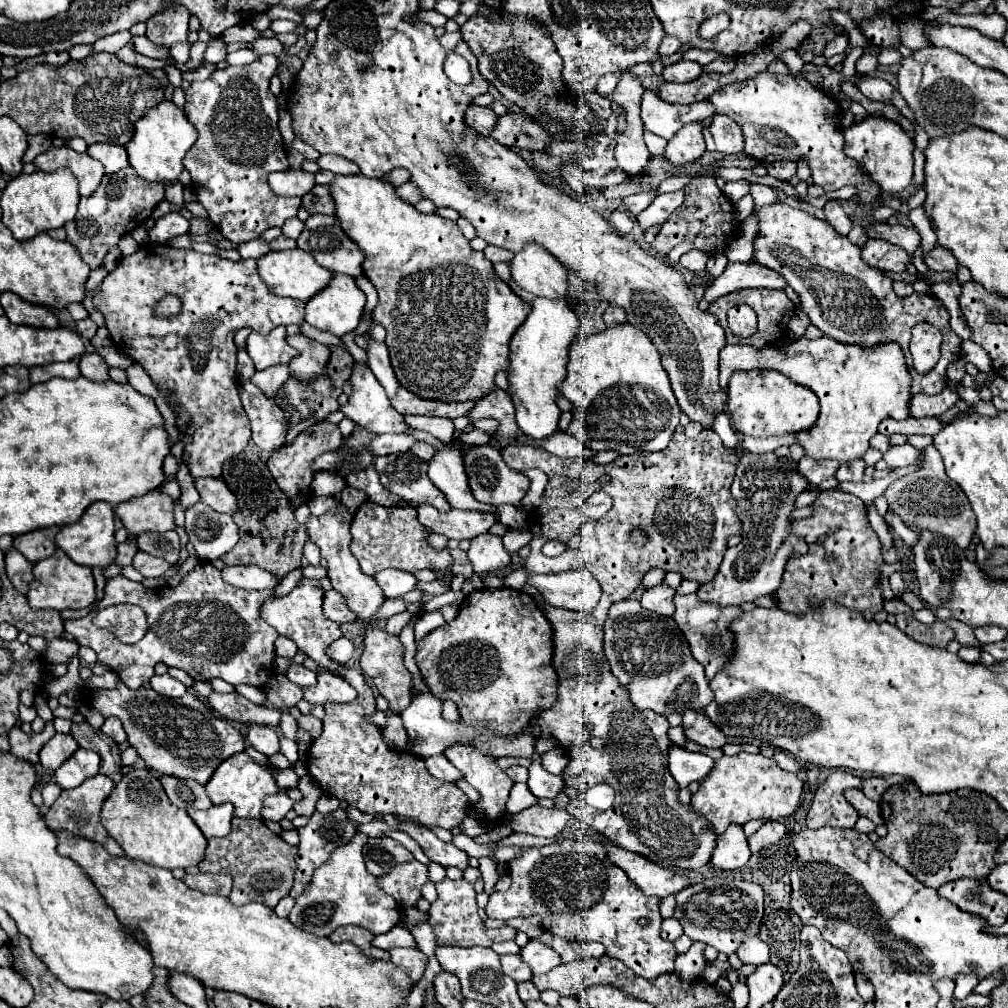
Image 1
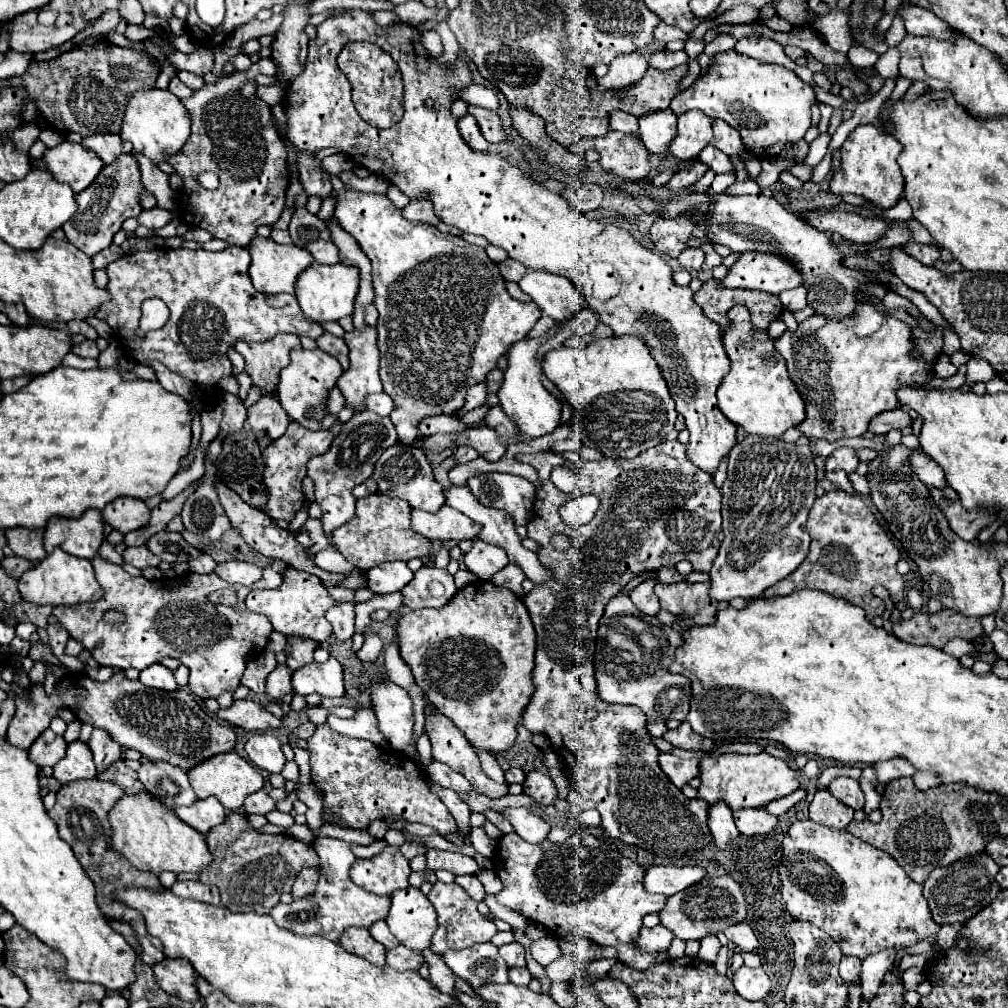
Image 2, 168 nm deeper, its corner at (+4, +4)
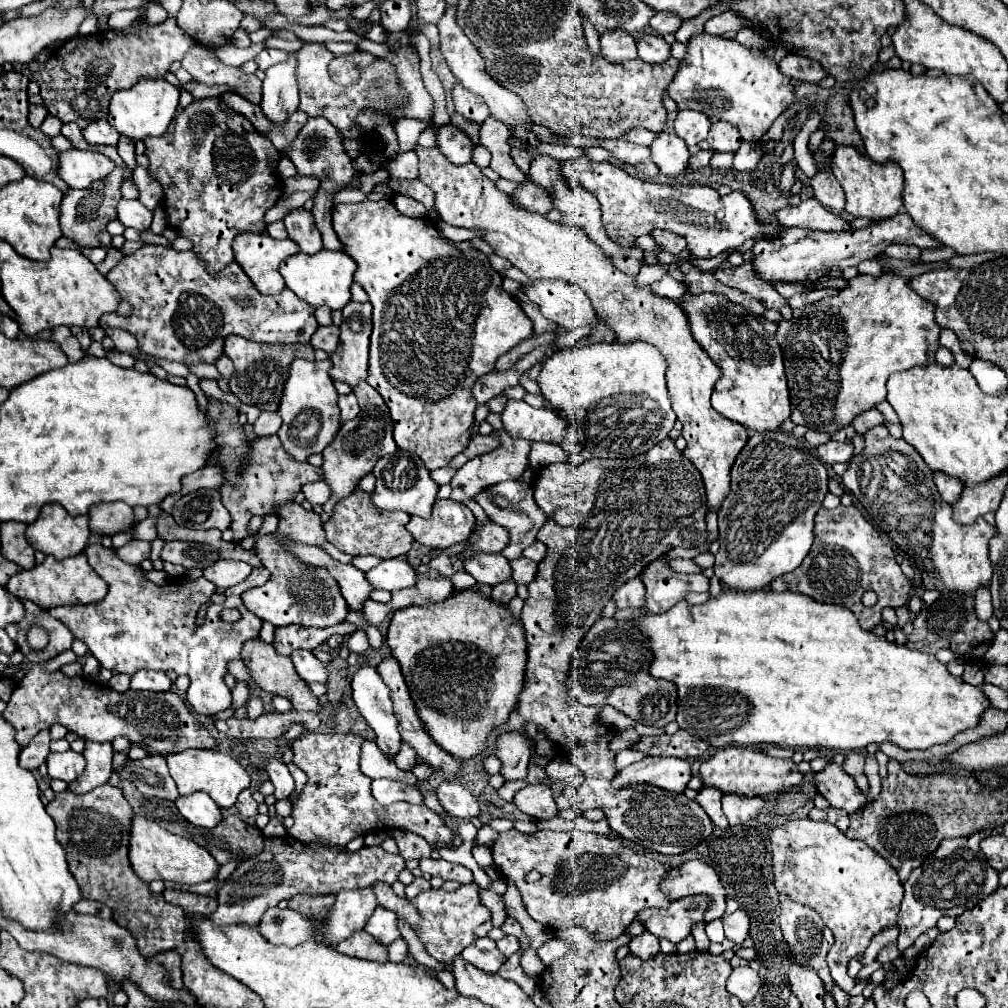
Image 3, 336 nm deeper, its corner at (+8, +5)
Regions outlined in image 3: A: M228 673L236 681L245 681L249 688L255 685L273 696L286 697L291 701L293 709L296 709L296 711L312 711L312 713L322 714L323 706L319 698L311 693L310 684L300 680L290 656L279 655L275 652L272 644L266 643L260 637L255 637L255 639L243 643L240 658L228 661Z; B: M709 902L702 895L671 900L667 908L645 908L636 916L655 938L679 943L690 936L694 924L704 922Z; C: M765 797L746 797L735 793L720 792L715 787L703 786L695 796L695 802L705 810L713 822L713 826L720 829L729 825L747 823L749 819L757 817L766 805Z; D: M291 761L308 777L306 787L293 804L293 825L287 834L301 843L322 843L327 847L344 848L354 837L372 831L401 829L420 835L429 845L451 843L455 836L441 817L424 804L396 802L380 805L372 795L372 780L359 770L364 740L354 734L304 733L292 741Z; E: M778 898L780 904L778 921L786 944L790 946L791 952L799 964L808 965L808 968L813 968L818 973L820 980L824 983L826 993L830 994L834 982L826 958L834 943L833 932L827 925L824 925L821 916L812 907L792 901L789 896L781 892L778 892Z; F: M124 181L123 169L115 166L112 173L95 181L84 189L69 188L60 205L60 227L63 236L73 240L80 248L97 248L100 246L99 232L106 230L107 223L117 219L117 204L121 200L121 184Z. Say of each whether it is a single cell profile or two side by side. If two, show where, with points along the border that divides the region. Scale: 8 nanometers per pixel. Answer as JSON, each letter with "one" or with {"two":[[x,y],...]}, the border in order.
{"A":{"two":[[240,657],[240,660],[246,666],[250,681],[253,684]]},"B":"one","C":{"two":[[723,794],[720,798],[721,809],[729,824]]},"D":"one","E":"one","F":"one"}

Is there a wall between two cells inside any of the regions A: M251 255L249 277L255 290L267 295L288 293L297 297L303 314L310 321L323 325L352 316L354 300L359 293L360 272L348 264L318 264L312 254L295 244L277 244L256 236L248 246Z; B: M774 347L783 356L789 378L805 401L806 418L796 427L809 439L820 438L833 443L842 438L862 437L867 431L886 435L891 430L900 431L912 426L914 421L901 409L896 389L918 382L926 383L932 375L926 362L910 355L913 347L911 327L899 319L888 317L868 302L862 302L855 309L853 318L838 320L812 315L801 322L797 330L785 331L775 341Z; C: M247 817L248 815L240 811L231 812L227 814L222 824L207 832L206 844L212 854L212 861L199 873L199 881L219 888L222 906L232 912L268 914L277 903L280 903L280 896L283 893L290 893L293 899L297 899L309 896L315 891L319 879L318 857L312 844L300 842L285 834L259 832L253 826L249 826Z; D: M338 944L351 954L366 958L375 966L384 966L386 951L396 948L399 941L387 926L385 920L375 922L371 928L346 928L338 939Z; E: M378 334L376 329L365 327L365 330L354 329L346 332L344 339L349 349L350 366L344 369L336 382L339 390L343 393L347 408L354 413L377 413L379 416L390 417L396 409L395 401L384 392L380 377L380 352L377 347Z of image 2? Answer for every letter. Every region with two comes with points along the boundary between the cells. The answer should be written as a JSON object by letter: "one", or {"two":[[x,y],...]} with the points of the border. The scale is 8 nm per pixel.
{"A":{"two":[[315,261],[296,278],[294,293]]},"B":{"two":[[899,407],[875,415],[869,422],[869,430]]},"C":{"two":[[316,868],[311,865],[304,866],[294,877],[290,892]]},"D":{"two":[[368,929],[370,935],[386,950]]},"E":{"two":[[383,391],[370,394],[366,398],[367,411]]}}

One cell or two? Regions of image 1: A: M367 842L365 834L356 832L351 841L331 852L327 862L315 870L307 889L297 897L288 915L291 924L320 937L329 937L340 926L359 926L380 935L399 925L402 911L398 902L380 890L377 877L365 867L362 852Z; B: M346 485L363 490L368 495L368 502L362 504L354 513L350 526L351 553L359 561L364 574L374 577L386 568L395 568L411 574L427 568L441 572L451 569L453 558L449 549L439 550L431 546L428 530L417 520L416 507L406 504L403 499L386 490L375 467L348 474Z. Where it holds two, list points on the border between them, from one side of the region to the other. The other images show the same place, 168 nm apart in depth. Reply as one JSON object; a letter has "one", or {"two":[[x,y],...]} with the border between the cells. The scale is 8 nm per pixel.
{"A":"one","B":{"two":[[368,501],[375,501],[383,505],[405,504]]}}

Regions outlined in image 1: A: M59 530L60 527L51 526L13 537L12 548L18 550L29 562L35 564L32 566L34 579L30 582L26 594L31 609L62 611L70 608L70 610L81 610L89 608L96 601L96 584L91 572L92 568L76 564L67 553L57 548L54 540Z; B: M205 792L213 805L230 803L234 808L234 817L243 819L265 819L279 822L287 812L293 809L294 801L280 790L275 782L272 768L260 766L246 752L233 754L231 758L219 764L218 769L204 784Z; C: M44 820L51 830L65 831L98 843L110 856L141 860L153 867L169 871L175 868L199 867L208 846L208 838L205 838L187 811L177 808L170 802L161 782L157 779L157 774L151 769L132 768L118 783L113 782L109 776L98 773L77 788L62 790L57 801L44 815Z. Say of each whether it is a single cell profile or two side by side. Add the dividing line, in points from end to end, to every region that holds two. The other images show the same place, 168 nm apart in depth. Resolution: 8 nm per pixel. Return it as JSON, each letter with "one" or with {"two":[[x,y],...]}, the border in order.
{"A":{"two":[[57,548],[49,557],[34,563]]},"B":{"two":[[281,790],[270,794],[261,803],[259,814],[262,818]]},"C":{"two":[[116,783],[109,796],[101,804],[99,819],[108,836],[120,847],[126,856]]}}

